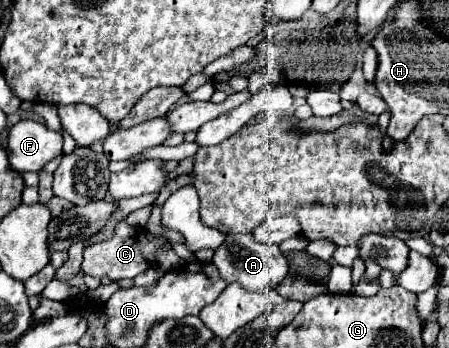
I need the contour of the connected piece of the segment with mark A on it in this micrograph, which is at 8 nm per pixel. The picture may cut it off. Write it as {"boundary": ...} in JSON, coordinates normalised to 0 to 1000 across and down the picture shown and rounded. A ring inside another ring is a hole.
{"boundary":[[[506,675],[501,704],[479,721],[474,756],[483,761],[501,807],[532,813],[550,836],[586,836],[595,825],[617,825],[644,773],[621,704],[577,698],[563,687],[563,675]]]}

